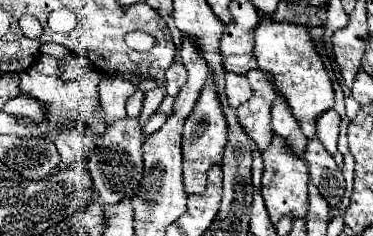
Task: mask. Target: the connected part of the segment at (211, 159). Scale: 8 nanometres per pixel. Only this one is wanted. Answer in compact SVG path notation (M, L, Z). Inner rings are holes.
M208 83L200 99L196 101L190 117L184 123L182 133L182 177L184 177L184 191L186 195L202 195L206 191L206 173L214 163L222 161L224 143L228 141L228 125L224 123L224 113L220 111L220 103L216 99L212 83Z

